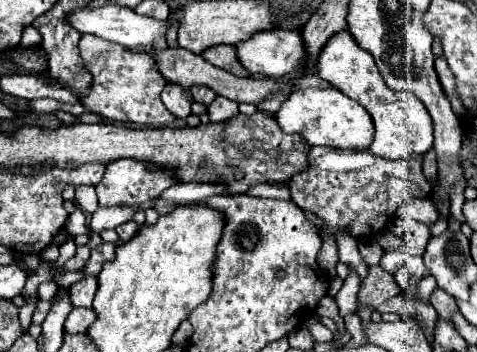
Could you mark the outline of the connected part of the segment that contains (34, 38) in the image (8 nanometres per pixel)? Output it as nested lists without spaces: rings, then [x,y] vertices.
[[[25,27],[23,29],[23,37],[21,37],[21,47],[37,47],[41,45],[41,33],[35,27]]]

